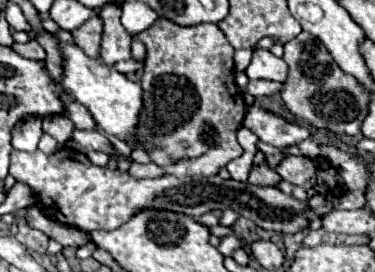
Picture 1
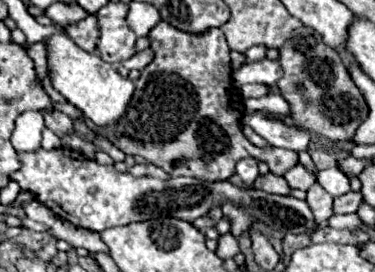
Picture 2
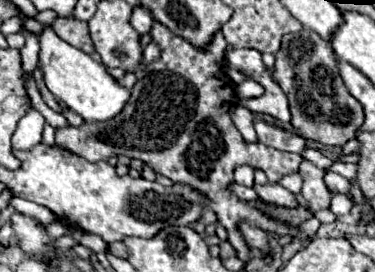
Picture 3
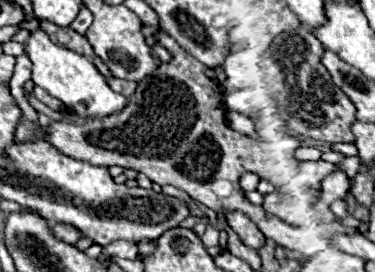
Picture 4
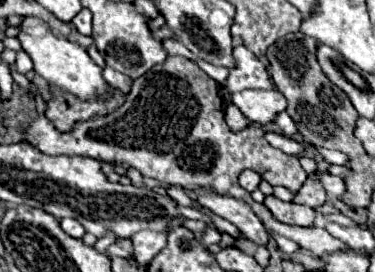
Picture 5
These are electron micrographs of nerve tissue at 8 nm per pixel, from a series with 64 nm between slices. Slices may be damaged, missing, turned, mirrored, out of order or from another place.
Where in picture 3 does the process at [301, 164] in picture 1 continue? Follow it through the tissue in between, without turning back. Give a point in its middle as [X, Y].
[293, 183]

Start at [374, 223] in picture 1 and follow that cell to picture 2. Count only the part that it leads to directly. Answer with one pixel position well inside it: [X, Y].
[339, 222]

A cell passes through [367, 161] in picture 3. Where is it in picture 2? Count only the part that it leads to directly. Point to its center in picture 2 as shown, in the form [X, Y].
[373, 189]

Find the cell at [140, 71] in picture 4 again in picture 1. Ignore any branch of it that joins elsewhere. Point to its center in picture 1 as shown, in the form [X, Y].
[116, 45]

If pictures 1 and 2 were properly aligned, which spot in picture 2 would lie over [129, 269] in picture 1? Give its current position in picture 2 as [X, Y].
[126, 269]

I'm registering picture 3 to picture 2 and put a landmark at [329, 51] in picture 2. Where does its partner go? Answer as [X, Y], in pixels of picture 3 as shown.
[329, 55]

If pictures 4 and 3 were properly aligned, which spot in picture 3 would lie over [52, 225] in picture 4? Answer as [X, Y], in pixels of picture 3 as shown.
[54, 219]

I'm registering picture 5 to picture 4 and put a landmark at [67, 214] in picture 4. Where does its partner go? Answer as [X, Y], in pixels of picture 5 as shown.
[66, 211]

